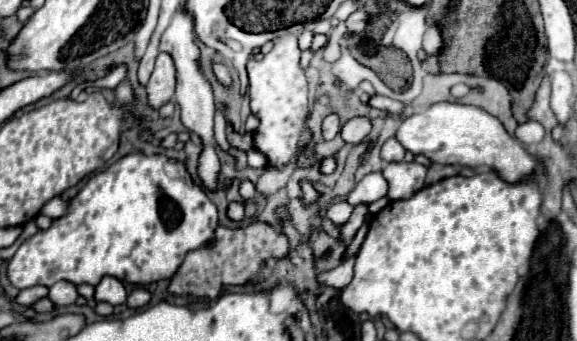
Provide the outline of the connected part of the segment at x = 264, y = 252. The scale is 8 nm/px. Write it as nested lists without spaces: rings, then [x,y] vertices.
[[[252,220],[246,226],[238,228],[224,228],[218,226],[214,232],[214,240],[206,244],[206,248],[198,248],[194,252],[186,254],[186,260],[174,274],[168,292],[176,294],[176,282],[194,296],[206,296],[206,298],[218,298],[224,286],[244,286],[258,282],[260,268],[268,262],[268,258],[282,258],[290,252],[290,242],[284,232],[276,232],[270,224]]]

